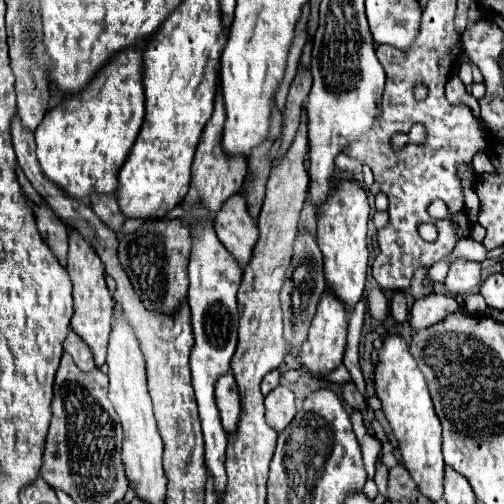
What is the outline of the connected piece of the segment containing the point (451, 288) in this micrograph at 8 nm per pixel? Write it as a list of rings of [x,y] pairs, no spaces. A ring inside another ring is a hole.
[[[465,258],[451,260],[449,274],[447,274],[445,282],[443,282],[445,290],[451,296],[477,292],[481,284],[483,284],[483,266],[481,266],[481,262],[465,260]]]

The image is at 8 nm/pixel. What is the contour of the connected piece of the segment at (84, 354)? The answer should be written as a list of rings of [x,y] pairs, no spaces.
[[[69,332],[69,336],[65,338],[65,352],[69,352],[75,360],[75,364],[83,370],[83,372],[91,372],[95,368],[95,362],[93,362],[93,354],[89,350],[89,346],[79,340],[73,332]]]

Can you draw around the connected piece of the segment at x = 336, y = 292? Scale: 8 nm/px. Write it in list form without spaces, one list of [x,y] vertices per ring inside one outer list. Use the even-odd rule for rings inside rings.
[[[355,180],[341,182],[329,196],[325,206],[321,206],[321,216],[317,220],[317,244],[325,258],[325,280],[329,292],[345,306],[347,314],[353,314],[353,306],[361,300],[367,274],[367,220],[369,202],[367,192]]]

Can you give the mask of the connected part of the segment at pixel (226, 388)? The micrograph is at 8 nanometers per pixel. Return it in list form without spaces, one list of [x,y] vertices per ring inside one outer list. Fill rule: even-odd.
[[[225,374],[215,384],[215,396],[217,396],[217,408],[221,414],[223,428],[229,436],[237,432],[239,414],[241,414],[241,400],[239,400],[239,388],[231,374]]]

